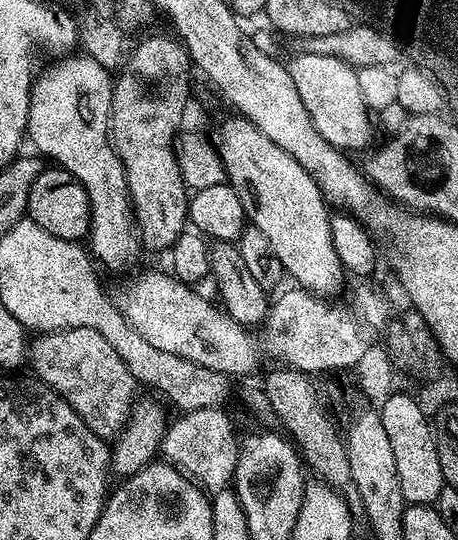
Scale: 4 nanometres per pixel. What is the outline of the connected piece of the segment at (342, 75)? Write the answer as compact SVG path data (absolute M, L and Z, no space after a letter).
M299 52L295 54L295 57L292 58L291 62L289 61L289 71L291 74L291 78L293 80L293 86L299 97L301 98L301 102L305 104L305 110L309 112L311 115L311 121L313 122L313 126L317 126L317 134L321 134L321 138L325 138L325 142L329 142L335 148L341 148L344 150L351 150L350 148L363 148L367 143L371 140L371 124L373 128L373 120L371 120L367 115L369 115L369 109L367 107L367 103L365 102L365 98L361 98L361 86L357 86L357 71L352 68L351 65L346 64L345 61L339 60L336 56L322 56L321 54L309 54L308 52Z

